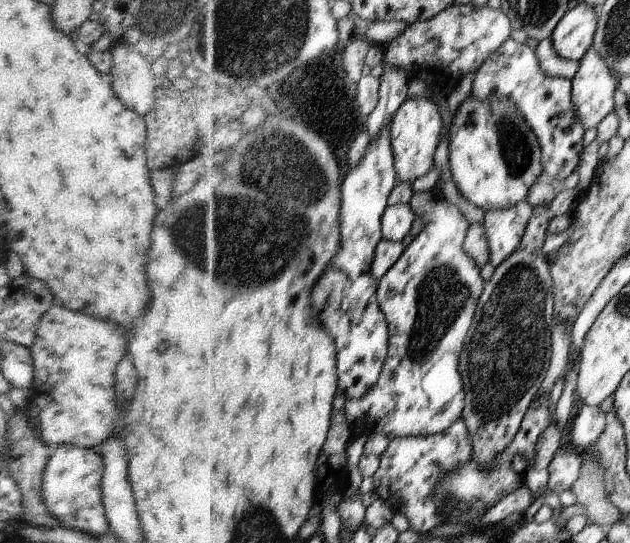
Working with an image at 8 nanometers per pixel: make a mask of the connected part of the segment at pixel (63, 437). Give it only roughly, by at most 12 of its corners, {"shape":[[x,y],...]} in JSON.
{"shape":[[53,303],[33,344],[39,441],[115,429],[125,330]]}

